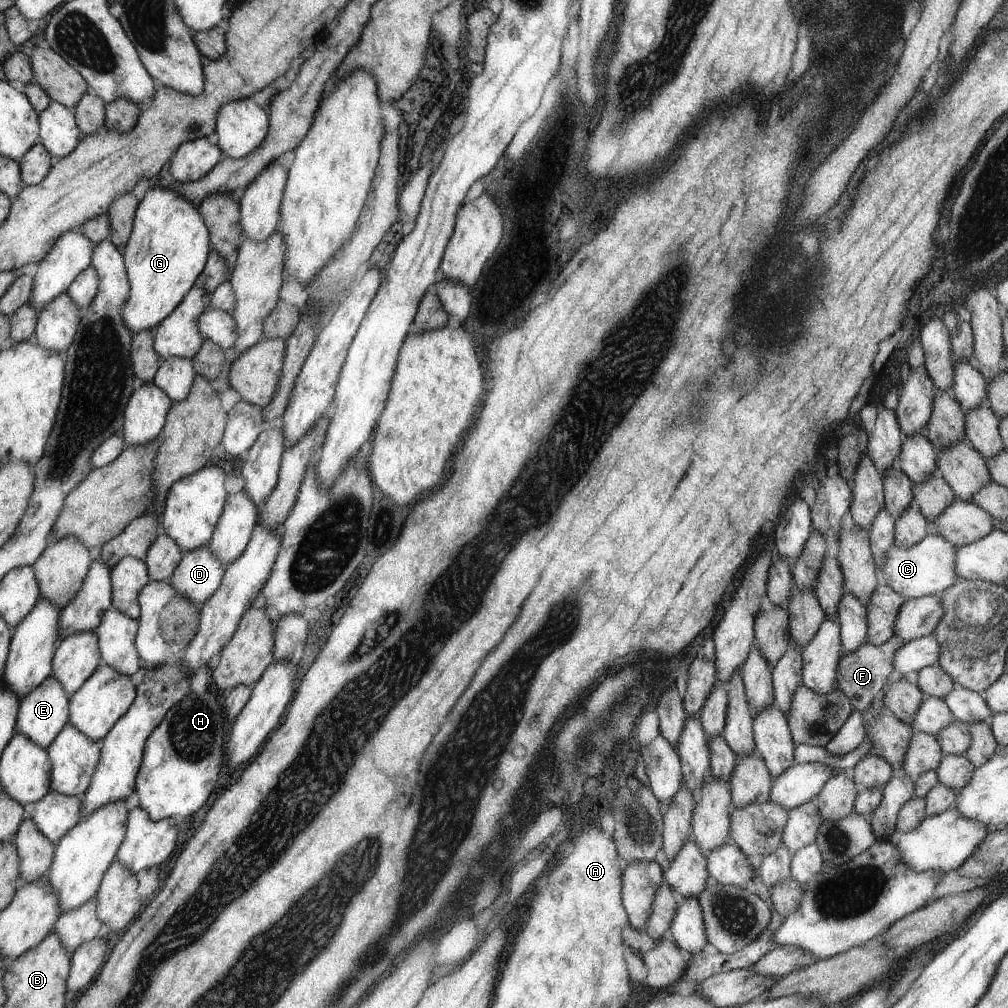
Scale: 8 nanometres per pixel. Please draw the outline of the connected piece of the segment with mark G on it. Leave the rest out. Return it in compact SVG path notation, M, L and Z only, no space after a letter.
M155 182L138 203L133 229L123 250L131 290L121 317L132 332L154 330L200 281L212 244L199 208L160 182Z

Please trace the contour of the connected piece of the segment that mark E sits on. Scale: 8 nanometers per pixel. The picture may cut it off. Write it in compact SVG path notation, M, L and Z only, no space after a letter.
M50 676L44 683L21 698L20 712L17 715L17 733L24 733L42 748L47 749L69 722L69 697L63 684Z

